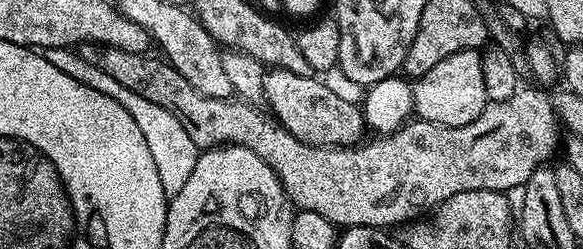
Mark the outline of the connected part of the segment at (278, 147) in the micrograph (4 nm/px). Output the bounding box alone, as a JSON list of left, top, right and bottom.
[79,42,559,228]

